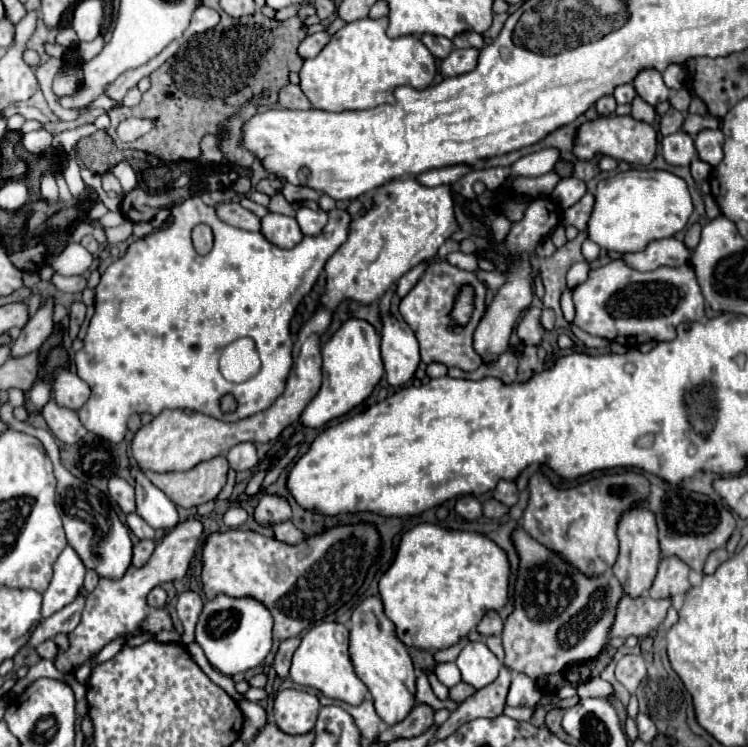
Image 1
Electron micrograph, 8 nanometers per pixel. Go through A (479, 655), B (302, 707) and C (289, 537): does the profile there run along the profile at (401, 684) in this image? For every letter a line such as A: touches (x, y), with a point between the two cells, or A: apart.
A: apart
B: apart
C: apart

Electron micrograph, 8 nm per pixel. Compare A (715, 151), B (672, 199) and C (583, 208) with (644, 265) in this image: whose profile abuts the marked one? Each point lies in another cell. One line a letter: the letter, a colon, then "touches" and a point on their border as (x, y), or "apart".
A: apart
B: touches (647, 243)
C: apart

